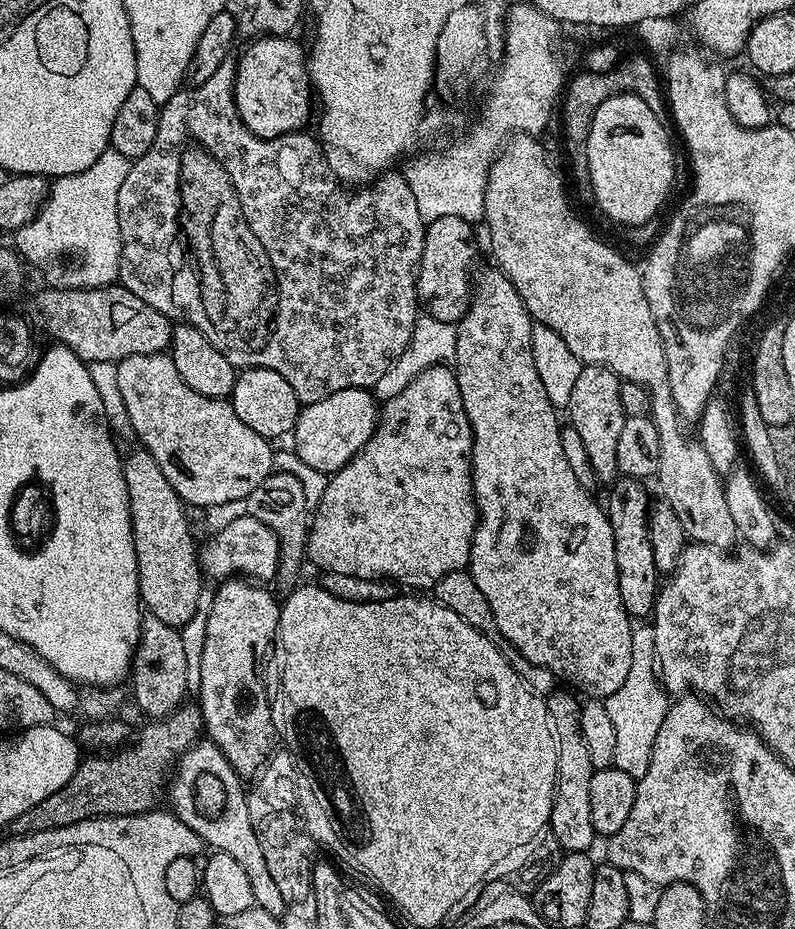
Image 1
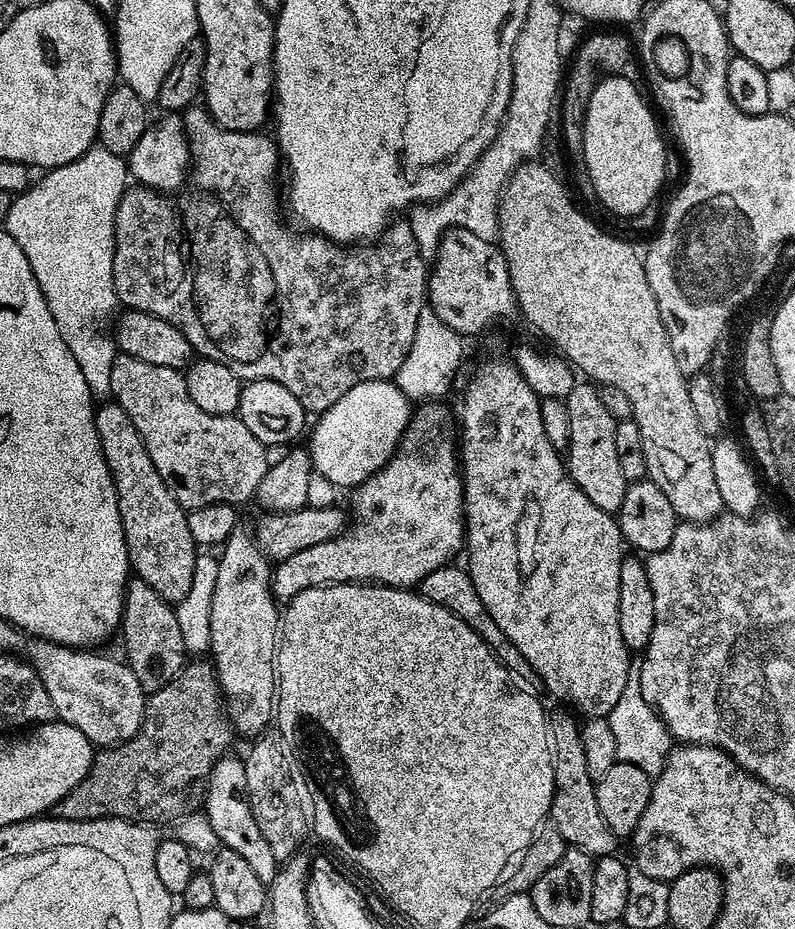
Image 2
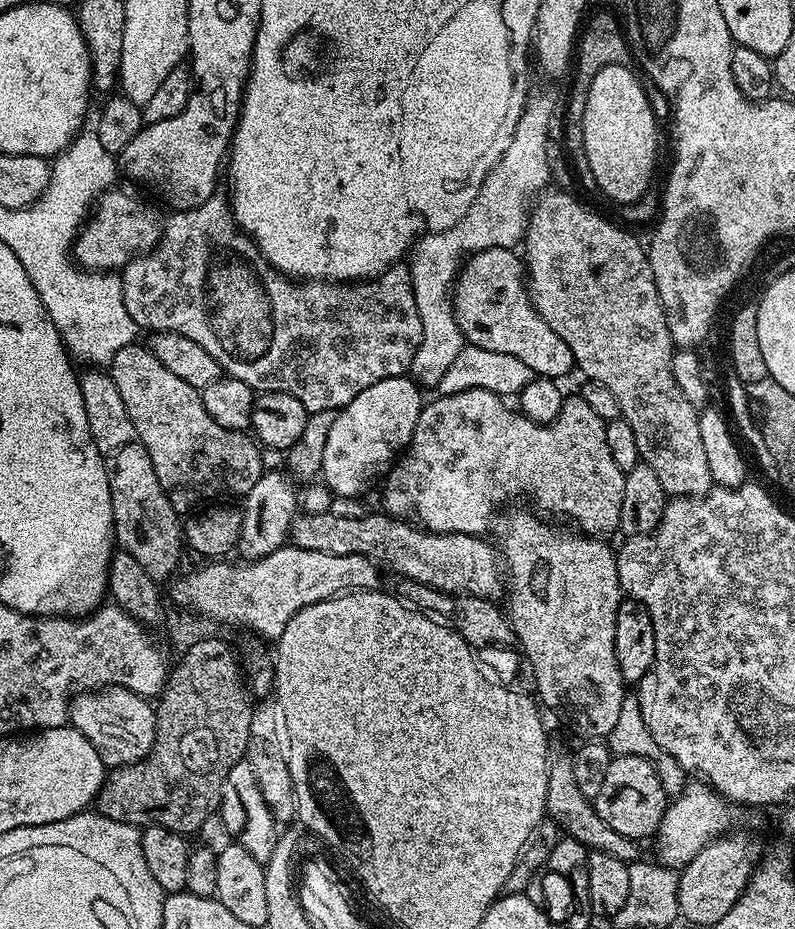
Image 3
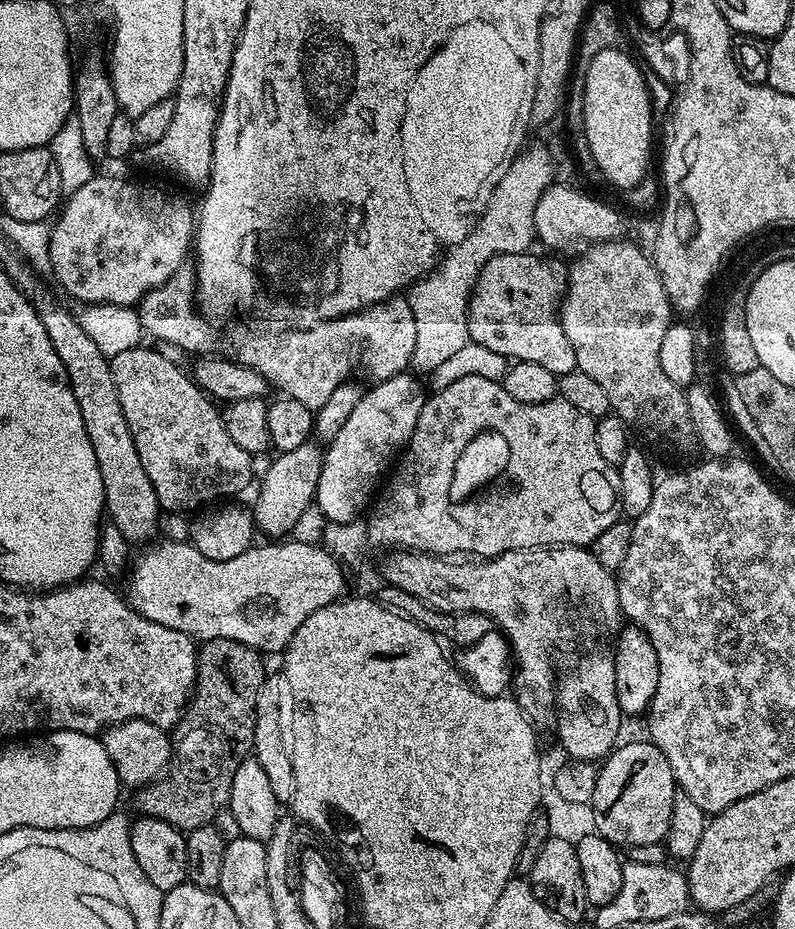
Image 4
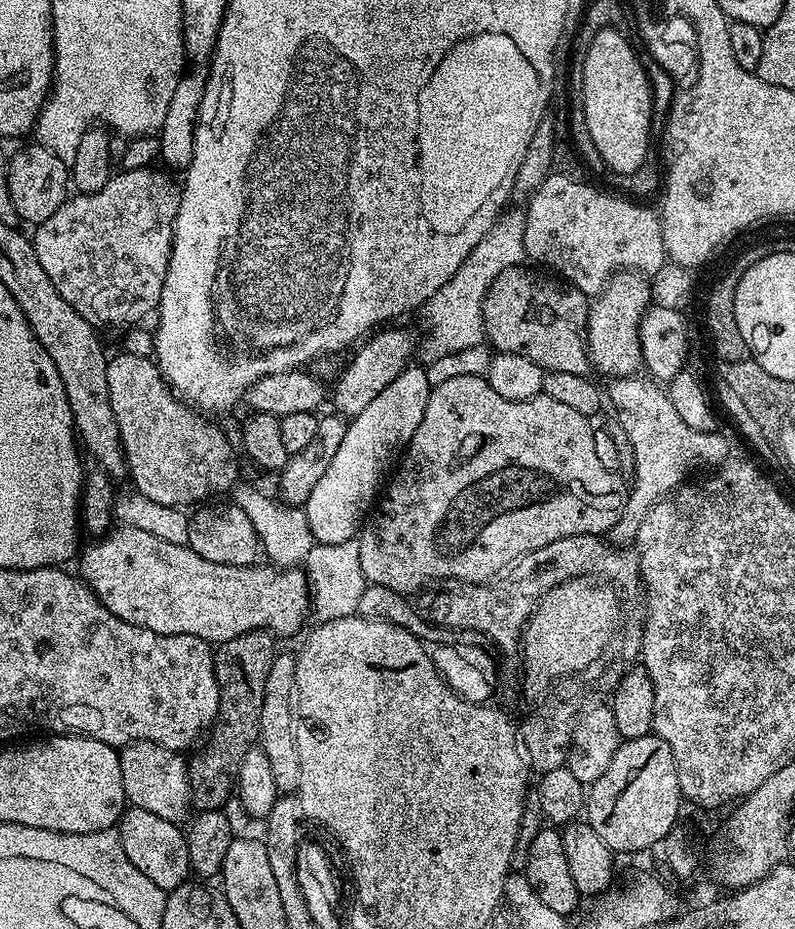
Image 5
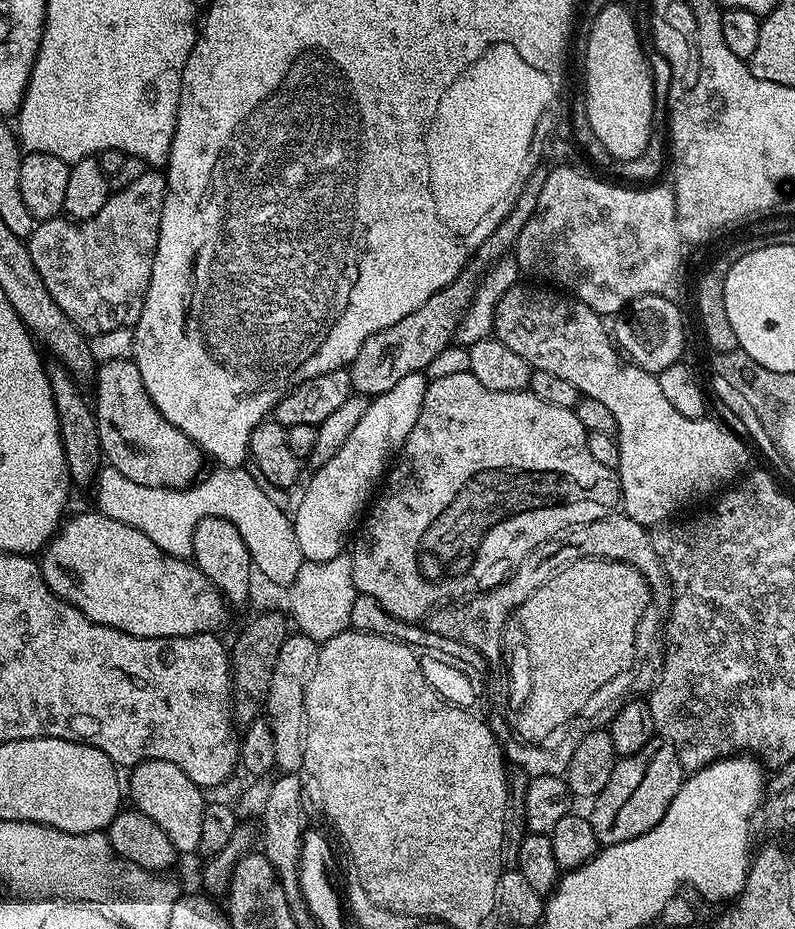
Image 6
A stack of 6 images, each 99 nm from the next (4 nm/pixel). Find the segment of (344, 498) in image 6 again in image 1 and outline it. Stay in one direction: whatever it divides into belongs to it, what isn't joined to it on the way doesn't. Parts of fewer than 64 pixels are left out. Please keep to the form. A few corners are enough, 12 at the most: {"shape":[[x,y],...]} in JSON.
{"shape":[[338,390],[303,405],[296,457],[331,474],[366,446],[378,400]]}

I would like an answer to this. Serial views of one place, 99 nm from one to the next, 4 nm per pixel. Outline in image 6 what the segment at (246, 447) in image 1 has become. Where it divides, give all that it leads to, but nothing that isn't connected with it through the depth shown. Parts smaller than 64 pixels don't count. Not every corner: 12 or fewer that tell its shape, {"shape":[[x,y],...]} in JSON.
{"shape":[[135,360],[94,373],[107,467],[187,488],[204,453],[162,418]]}

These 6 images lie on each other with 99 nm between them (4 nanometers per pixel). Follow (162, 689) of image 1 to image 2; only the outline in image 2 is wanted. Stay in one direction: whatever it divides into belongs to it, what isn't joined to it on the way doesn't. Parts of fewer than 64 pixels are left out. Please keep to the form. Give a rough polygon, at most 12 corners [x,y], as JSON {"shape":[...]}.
{"shape":[[148,583],[124,588],[123,655],[145,693],[185,666],[184,628]]}

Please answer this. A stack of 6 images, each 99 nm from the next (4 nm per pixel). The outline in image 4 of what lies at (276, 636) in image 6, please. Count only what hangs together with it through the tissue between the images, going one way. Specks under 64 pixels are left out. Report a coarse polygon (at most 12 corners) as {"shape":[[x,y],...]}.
{"shape":[[205,640],[140,816],[187,834],[228,807],[254,748],[256,649]]}

